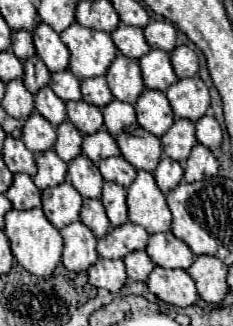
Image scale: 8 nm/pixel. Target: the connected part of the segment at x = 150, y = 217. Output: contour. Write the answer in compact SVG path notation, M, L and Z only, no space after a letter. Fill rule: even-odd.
M137 171L135 181L127 187L127 209L129 221L145 227L149 235L169 231L171 227L171 211L165 195L149 171Z

